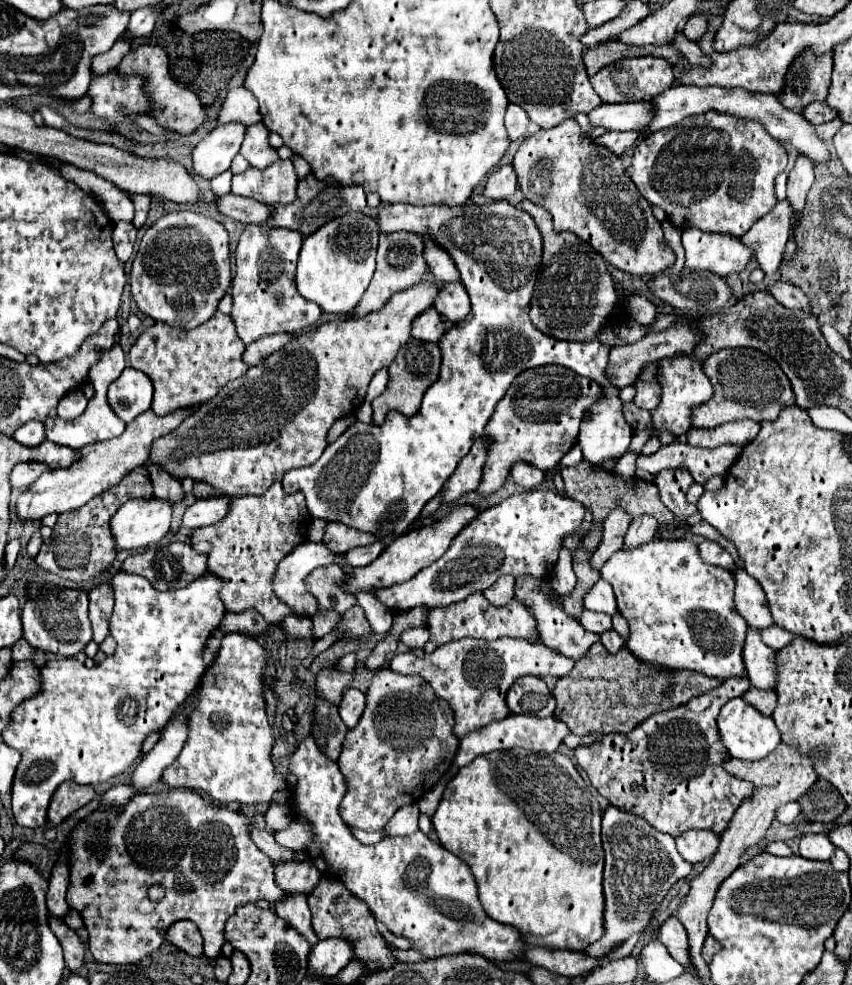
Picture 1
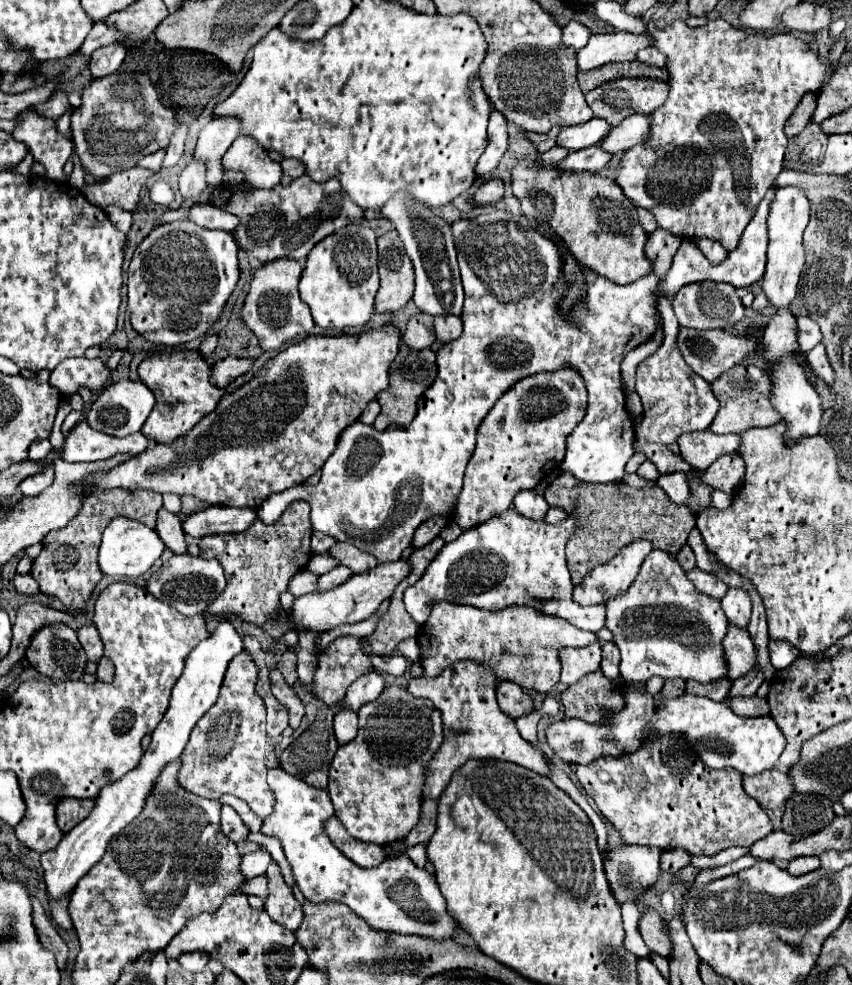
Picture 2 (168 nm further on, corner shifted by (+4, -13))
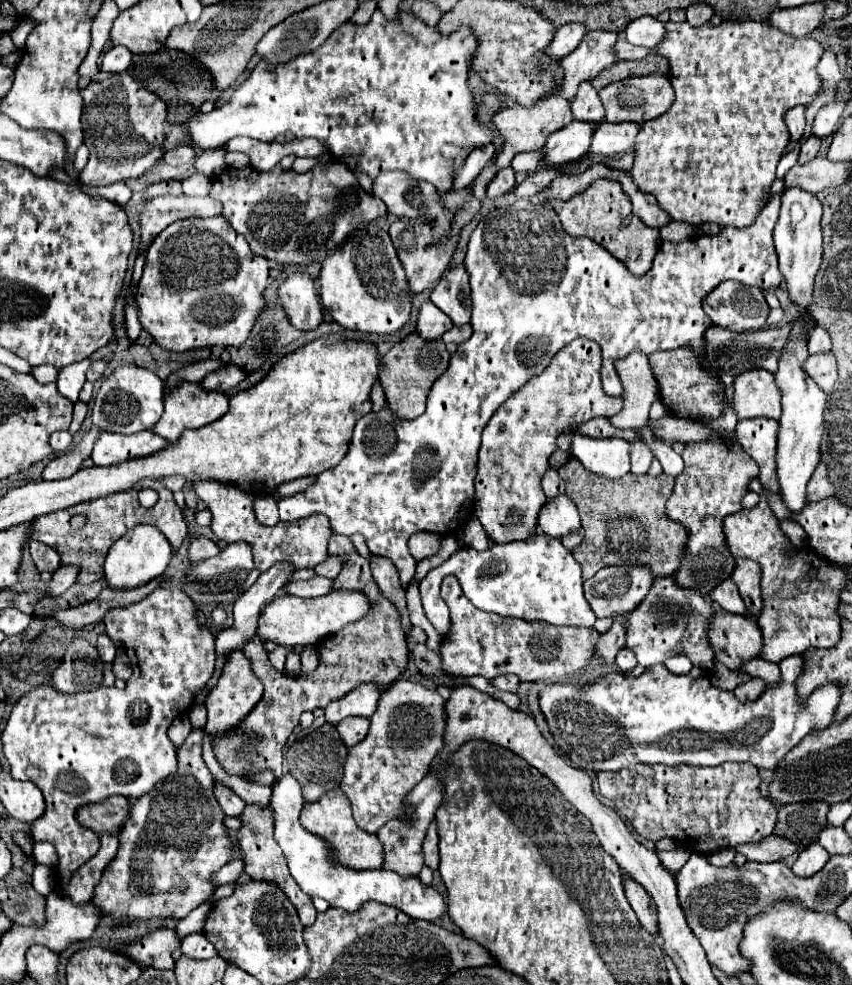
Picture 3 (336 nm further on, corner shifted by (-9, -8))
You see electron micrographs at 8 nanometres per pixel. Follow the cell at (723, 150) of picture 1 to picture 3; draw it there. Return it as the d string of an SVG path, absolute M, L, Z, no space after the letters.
M667 21L667 39L657 47L657 51L669 59L669 81L673 85L675 91L675 101L671 105L671 109L663 115L659 115L657 119L647 121L635 141L635 165L631 169L631 177L635 179L635 183L641 187L641 191L651 193L657 197L661 209L665 209L671 219L675 221L685 221L691 225L701 225L701 223L717 223L719 227L749 227L753 223L753 219L759 215L759 211L765 207L765 199L769 197L769 187L775 181L775 167L789 143L789 133L785 131L785 121L783 115L793 109L795 105L803 105L803 103L811 103L813 97L819 93L821 89L821 79L815 71L817 61L821 59L824 49L813 37L791 37L781 33L775 27L769 27L767 21L757 23L757 21L723 21L721 25L711 25L705 23L701 27L691 27L687 21L683 23L673 23Z

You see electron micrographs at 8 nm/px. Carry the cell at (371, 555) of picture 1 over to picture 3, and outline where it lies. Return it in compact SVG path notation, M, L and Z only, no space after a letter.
M313 577L309 581L291 581L283 587L283 593L285 595L291 595L291 597L321 597L321 595L327 595L331 591L331 585L333 581L327 579L327 577Z

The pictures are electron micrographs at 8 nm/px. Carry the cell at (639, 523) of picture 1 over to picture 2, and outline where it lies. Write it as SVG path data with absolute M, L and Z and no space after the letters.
M634 540L634 544L624 546L608 564L594 568L582 584L574 586L574 602L580 606L600 604L628 590L650 550L652 544L648 544L648 540Z

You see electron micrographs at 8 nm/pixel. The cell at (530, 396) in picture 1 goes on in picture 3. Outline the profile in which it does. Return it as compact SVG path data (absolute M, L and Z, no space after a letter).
M575 339L553 357L551 365L541 375L533 377L521 391L517 391L511 399L507 399L487 423L483 443L479 449L479 473L475 479L475 509L479 523L483 525L487 537L493 543L529 539L529 535L533 535L533 531L537 529L539 511L547 503L547 497L541 491L541 477L549 467L549 455L557 449L555 441L559 433L567 431L571 425L589 421L593 417L611 417L621 409L623 399L607 397L601 389L599 375L589 373L599 369L601 369L599 345L589 339Z

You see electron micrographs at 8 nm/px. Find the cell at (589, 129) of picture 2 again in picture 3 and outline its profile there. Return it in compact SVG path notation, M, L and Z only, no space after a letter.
M571 121L563 129L549 135L549 139L543 143L543 163L545 165L567 165L571 161L577 161L583 153L589 149L589 141L593 137L595 123L583 123L583 121Z

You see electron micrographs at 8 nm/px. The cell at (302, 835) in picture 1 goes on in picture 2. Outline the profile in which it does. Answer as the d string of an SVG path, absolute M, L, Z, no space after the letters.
M262 848L262 850L256 850L256 852L246 854L246 856L242 858L240 870L242 870L242 874L244 874L244 876L254 878L254 876L258 876L258 874L264 874L264 872L266 872L266 868L268 868L268 864L270 864L270 860L272 860L272 856Z

